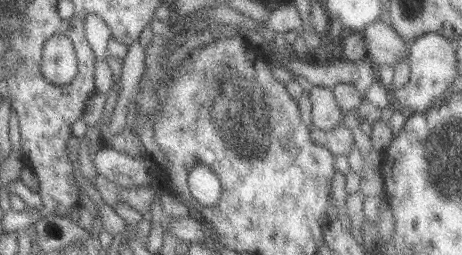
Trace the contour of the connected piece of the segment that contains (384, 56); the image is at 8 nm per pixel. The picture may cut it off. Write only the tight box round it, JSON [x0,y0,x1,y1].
[359,20,407,67]

